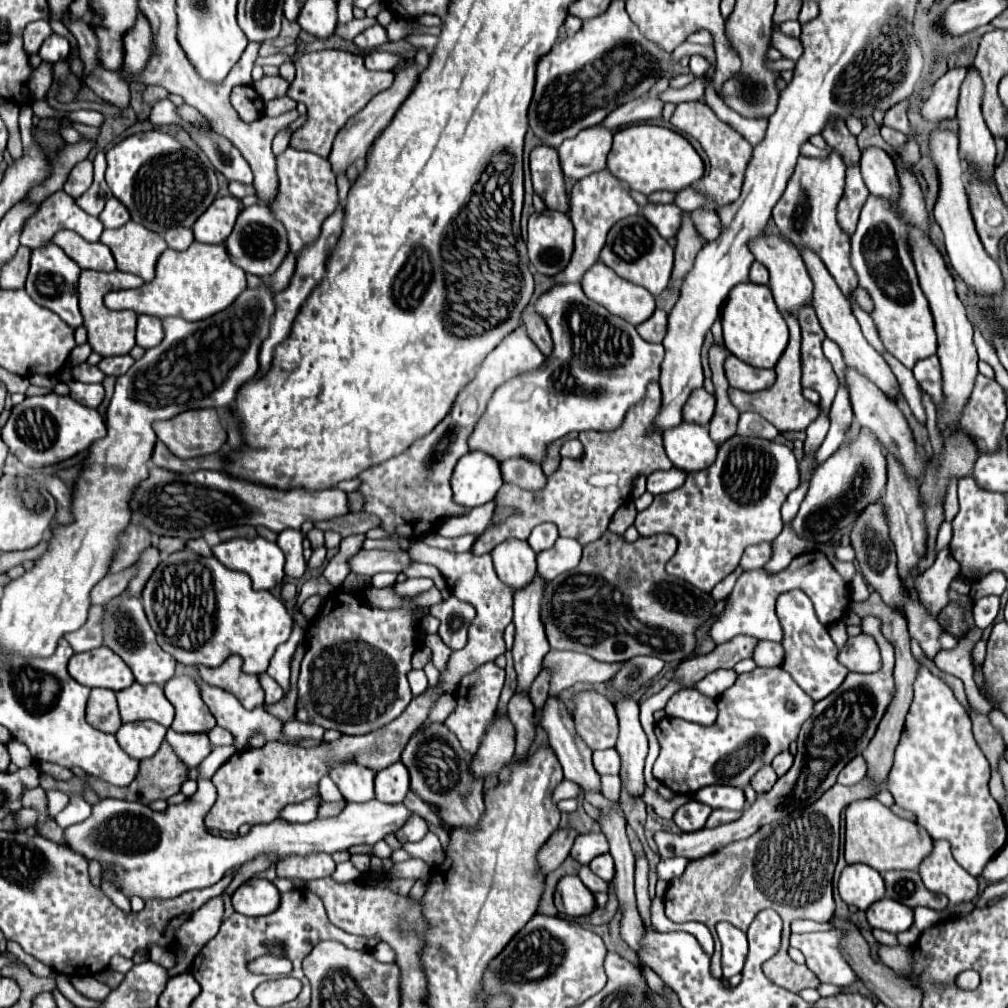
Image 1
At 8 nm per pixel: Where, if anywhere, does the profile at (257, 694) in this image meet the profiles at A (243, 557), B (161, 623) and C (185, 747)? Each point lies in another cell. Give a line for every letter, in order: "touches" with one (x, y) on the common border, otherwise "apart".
A: apart
B: touches (225, 659)
C: apart

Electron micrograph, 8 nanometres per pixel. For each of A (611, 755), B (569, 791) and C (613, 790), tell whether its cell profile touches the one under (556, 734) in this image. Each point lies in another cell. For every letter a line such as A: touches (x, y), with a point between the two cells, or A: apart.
A: touches (593, 765)
B: touches (572, 781)
C: touches (600, 783)

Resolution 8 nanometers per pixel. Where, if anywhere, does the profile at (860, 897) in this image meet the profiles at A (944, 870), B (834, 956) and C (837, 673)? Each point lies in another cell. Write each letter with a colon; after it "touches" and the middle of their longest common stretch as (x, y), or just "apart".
A: apart
B: apart
C: apart

